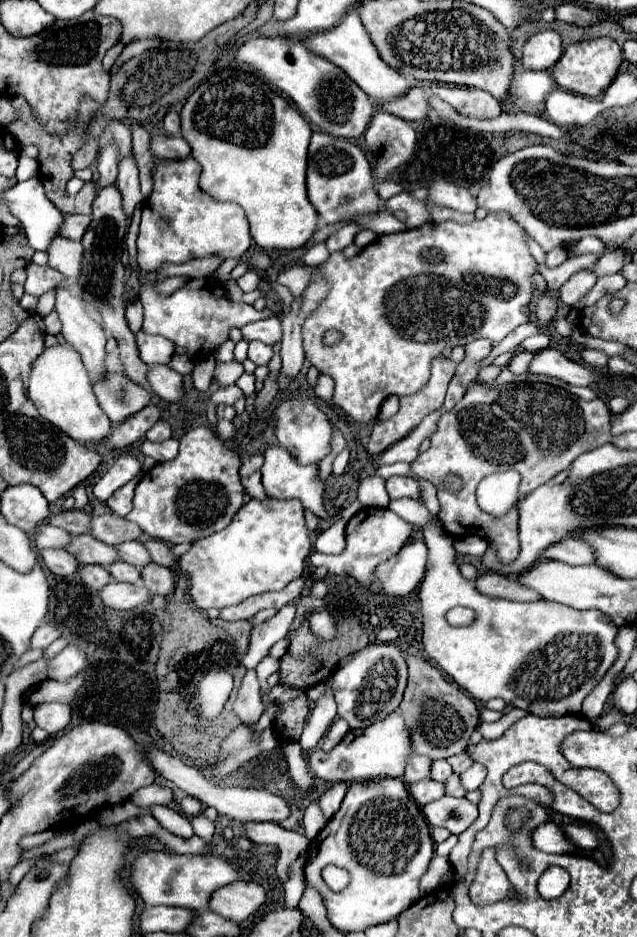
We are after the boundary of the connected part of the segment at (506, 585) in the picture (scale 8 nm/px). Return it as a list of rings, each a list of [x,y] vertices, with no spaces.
[[[482,572],[476,580],[474,586],[480,594],[488,594],[492,598],[506,598],[506,600],[518,600],[518,602],[532,602],[532,600],[542,600],[540,594],[534,590],[522,588],[512,576],[502,576],[496,572]]]

